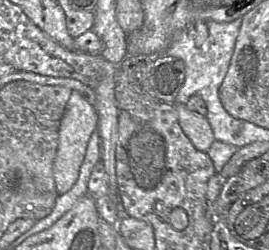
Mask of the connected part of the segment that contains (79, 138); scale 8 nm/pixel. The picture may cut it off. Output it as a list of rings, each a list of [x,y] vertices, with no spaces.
[[[72,92],[59,127],[58,147],[53,162],[53,178],[58,194],[69,191],[76,182],[81,164],[85,157],[87,144],[97,130],[98,114],[81,94]]]

